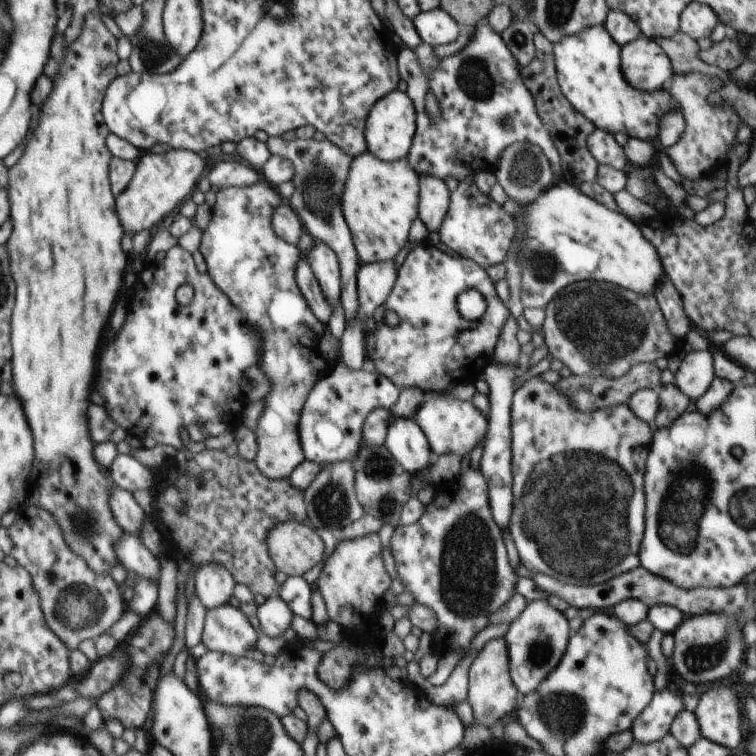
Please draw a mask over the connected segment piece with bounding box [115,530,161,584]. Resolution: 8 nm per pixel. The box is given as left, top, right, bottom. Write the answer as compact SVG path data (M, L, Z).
M124 532L123 537L115 545L118 562L127 571L134 570L142 579L154 579L159 584L160 561L152 555L140 538Z

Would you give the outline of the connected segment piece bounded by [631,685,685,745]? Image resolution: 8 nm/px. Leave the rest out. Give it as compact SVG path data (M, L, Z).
M675 685L655 691L650 704L633 722L633 737L643 745L662 740L670 732L676 715L685 708L683 700L682 690Z

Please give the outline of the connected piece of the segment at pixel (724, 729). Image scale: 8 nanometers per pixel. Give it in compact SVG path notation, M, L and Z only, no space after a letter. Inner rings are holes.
M710 688L699 696L696 715L701 736L734 750L742 744L742 698L737 689Z

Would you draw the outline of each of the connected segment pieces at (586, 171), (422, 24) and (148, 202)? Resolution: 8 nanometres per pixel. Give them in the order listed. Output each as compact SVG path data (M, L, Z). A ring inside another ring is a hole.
M540 32L535 33L533 41L534 58L524 68L520 68L520 74L525 87L533 94L538 116L548 129L559 152L563 170L558 176L562 176L562 181L574 186L592 182L596 178L599 162L589 151L587 140L597 128L582 113L577 112L561 91L555 67L554 45Z
M440 8L418 13L413 23L421 40L433 47L456 40L463 30L454 18Z
M172 149L164 155L142 152L136 161L136 170L128 188L116 196L116 210L124 232L136 234L143 230L154 231L168 216L177 212L181 205L196 190L204 160L195 152L186 149Z

